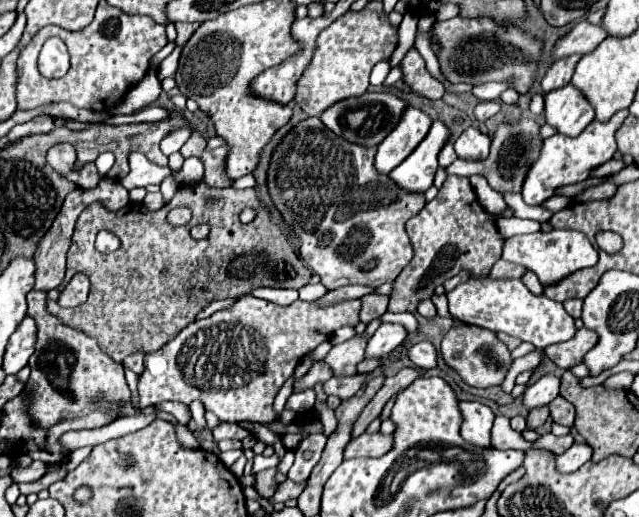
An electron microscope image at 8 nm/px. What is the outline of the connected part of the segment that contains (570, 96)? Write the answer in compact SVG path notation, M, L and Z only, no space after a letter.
M569 83L545 95L545 119L559 133L575 137L595 119L595 111L585 95Z

